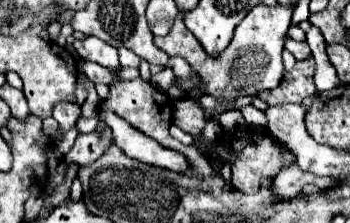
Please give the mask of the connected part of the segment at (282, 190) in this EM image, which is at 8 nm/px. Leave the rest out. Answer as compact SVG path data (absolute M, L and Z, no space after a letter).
M297 165L287 167L273 179L273 195L279 199L293 199L305 185L317 185L317 187L329 187L333 183L331 177L315 177L311 173L301 171Z

